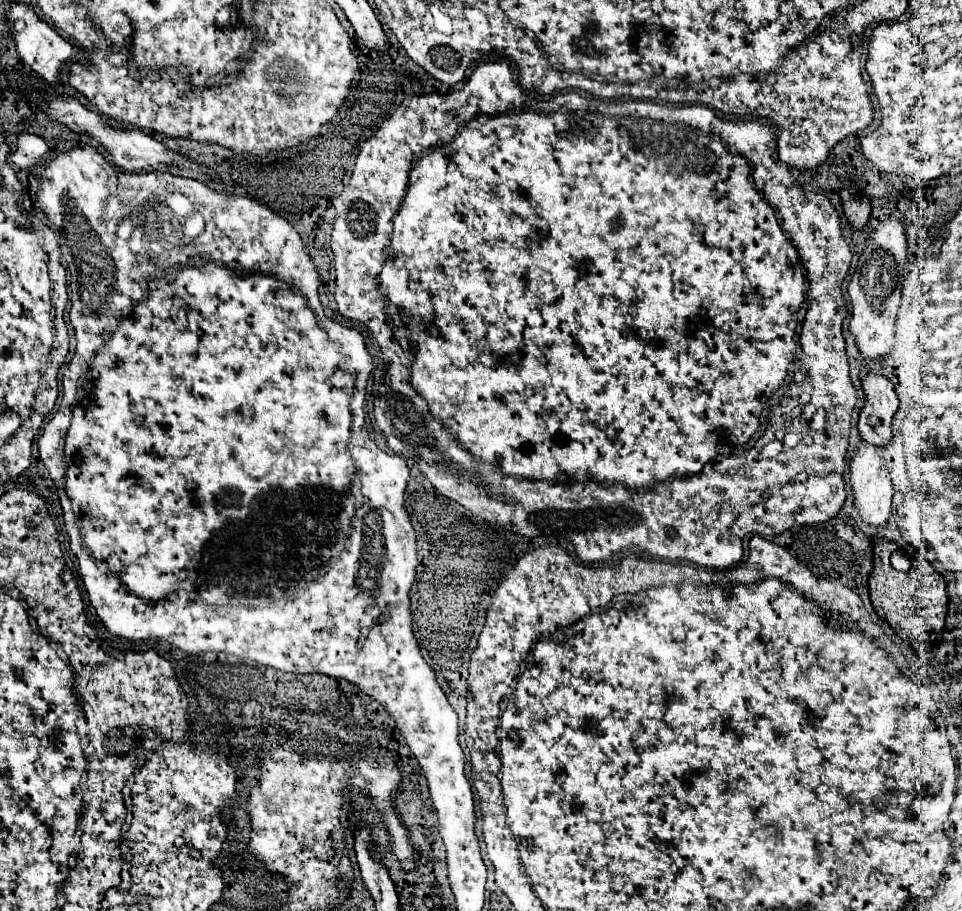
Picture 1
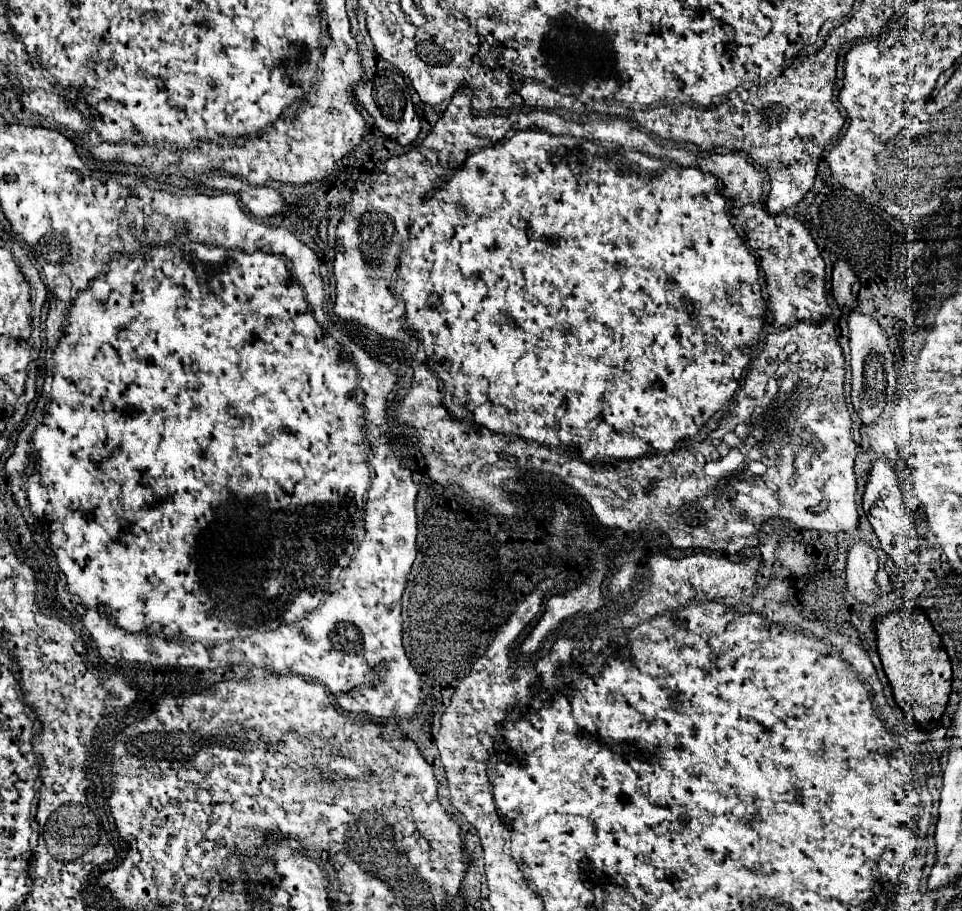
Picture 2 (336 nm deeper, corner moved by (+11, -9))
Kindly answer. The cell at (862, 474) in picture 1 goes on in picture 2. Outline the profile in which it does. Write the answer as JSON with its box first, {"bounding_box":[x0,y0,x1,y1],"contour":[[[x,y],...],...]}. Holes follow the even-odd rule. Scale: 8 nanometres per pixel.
{"bounding_box":[846,541,880,605],"contour":[[[856,541],[848,549],[846,585],[862,605],[874,605],[880,597],[876,585],[876,569],[878,569],[876,551],[866,541]]]}

